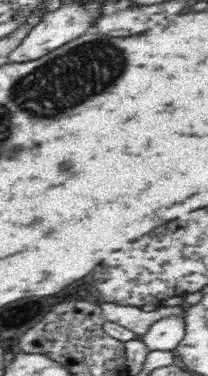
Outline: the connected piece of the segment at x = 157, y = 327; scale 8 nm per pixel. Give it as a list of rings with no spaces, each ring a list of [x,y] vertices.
[[[184,314],[170,315],[158,319],[150,326],[150,329],[140,336],[146,344],[148,351],[171,351],[180,345],[186,331]]]

